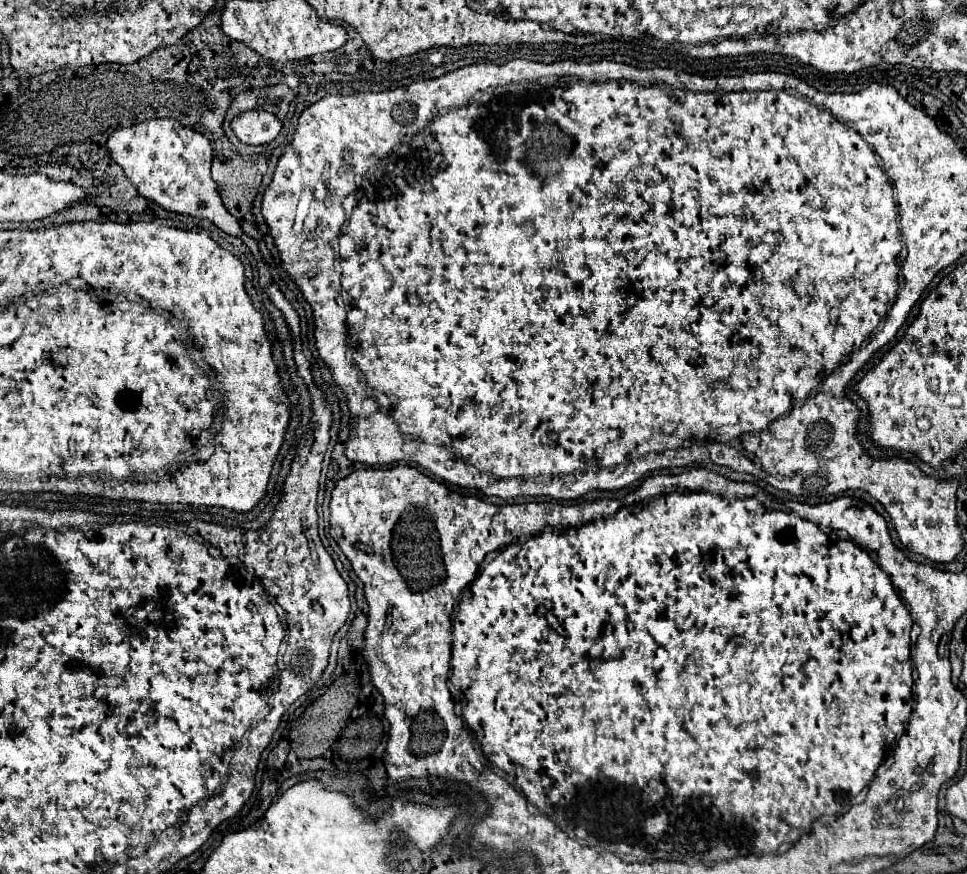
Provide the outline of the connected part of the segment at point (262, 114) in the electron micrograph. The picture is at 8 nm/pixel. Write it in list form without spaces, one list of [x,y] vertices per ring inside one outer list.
[[[248,111],[232,121],[234,135],[246,145],[264,145],[278,137],[282,121],[268,111]]]

